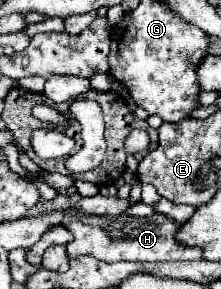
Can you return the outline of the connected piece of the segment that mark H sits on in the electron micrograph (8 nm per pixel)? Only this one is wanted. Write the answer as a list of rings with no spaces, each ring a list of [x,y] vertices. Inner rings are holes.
[[[154,213],[150,217],[70,217],[64,225],[74,233],[74,241],[66,247],[68,257],[92,255],[106,263],[114,261],[202,261],[200,247],[186,247],[176,241],[176,233],[182,227],[174,219]]]

